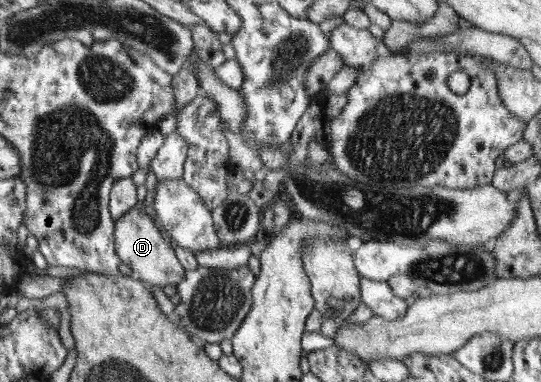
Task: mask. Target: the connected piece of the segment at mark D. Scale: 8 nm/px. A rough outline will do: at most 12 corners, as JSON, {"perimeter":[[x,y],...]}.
{"perimeter":[[142,204],[118,218],[118,256],[148,286],[186,270]]}

